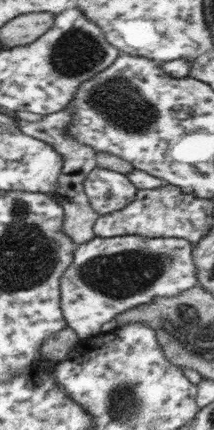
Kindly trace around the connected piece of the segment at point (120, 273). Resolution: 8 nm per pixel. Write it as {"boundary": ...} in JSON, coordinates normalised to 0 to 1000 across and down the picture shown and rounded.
{"boundary":[[[449,551],[369,567],[336,612],[280,647],[280,709],[294,737],[379,788],[472,777],[472,760],[542,735],[593,728],[645,709],[692,707],[720,691],[822,691],[925,663],[902,567],[832,551]]]}

